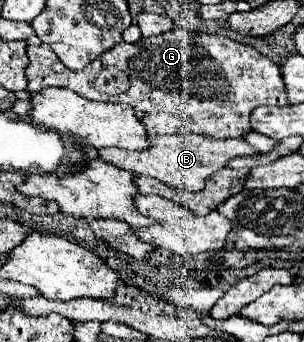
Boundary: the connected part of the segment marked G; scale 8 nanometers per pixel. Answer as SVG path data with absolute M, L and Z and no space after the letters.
M171 30L161 36L153 38L141 38L137 44L115 44L109 52L101 54L93 64L87 68L73 72L65 68L55 52L45 46L27 46L29 56L29 68L27 68L27 80L29 80L29 92L41 92L49 86L69 88L77 94L81 94L87 100L97 102L121 102L131 104L135 108L137 118L145 126L147 134L181 134L181 132L197 132L205 134L217 140L225 138L241 138L247 132L251 132L249 124L249 112L257 106L287 106L287 92L285 84L281 80L281 70L275 62L271 62L267 56L259 54L251 46L237 44L231 38L225 36L213 36L213 34L199 34L189 30Z

